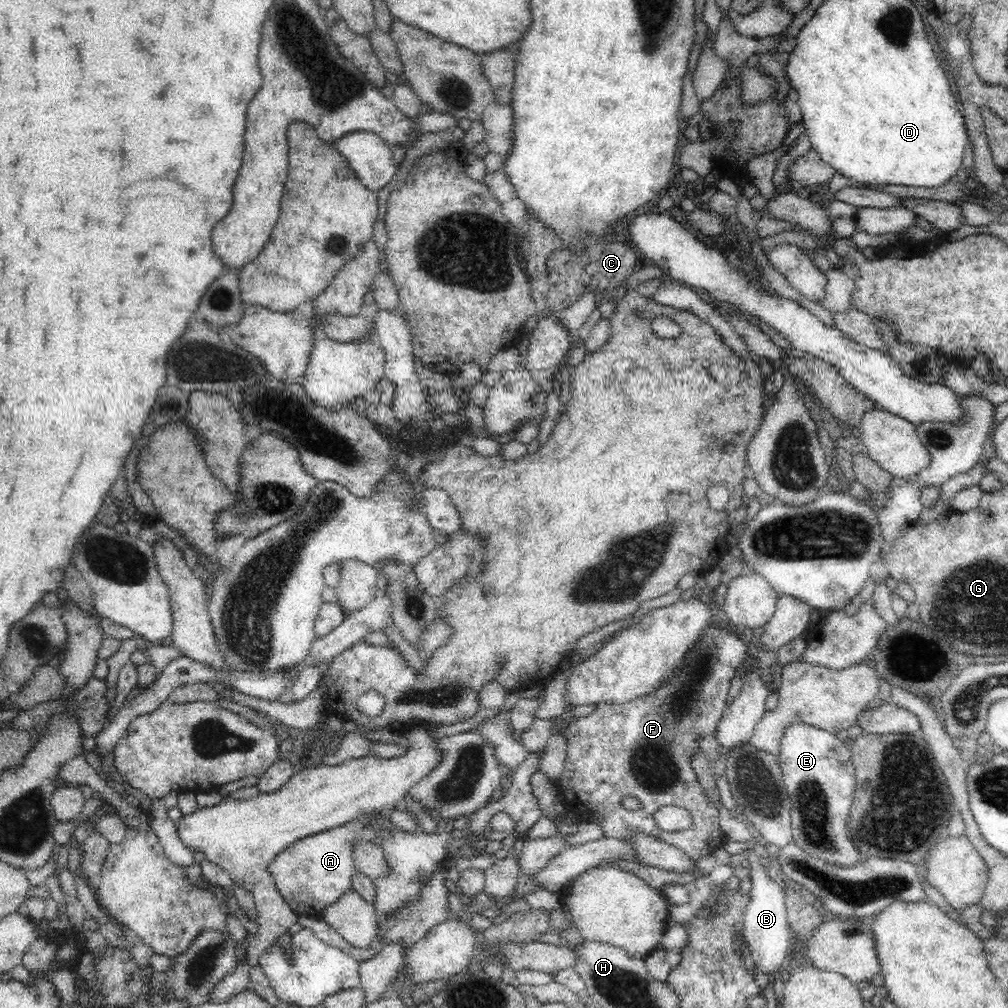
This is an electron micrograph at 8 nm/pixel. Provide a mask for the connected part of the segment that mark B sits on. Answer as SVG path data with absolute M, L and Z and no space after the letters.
M747 848L740 852L744 856L744 866L748 868L748 874L745 878L745 884L748 891L748 904L744 910L743 916L743 928L742 932L745 936L745 940L749 944L752 960L754 962L754 969L751 972L751 976L755 979L756 985L759 987L758 996L762 996L765 999L765 993L769 987L769 983L772 983L773 988L775 980L780 978L780 968L784 964L784 960L789 953L791 932L788 929L787 921L787 909L785 908L785 894L781 889L779 880L774 880L770 877L768 869L762 863L762 858L754 853L754 848Z

